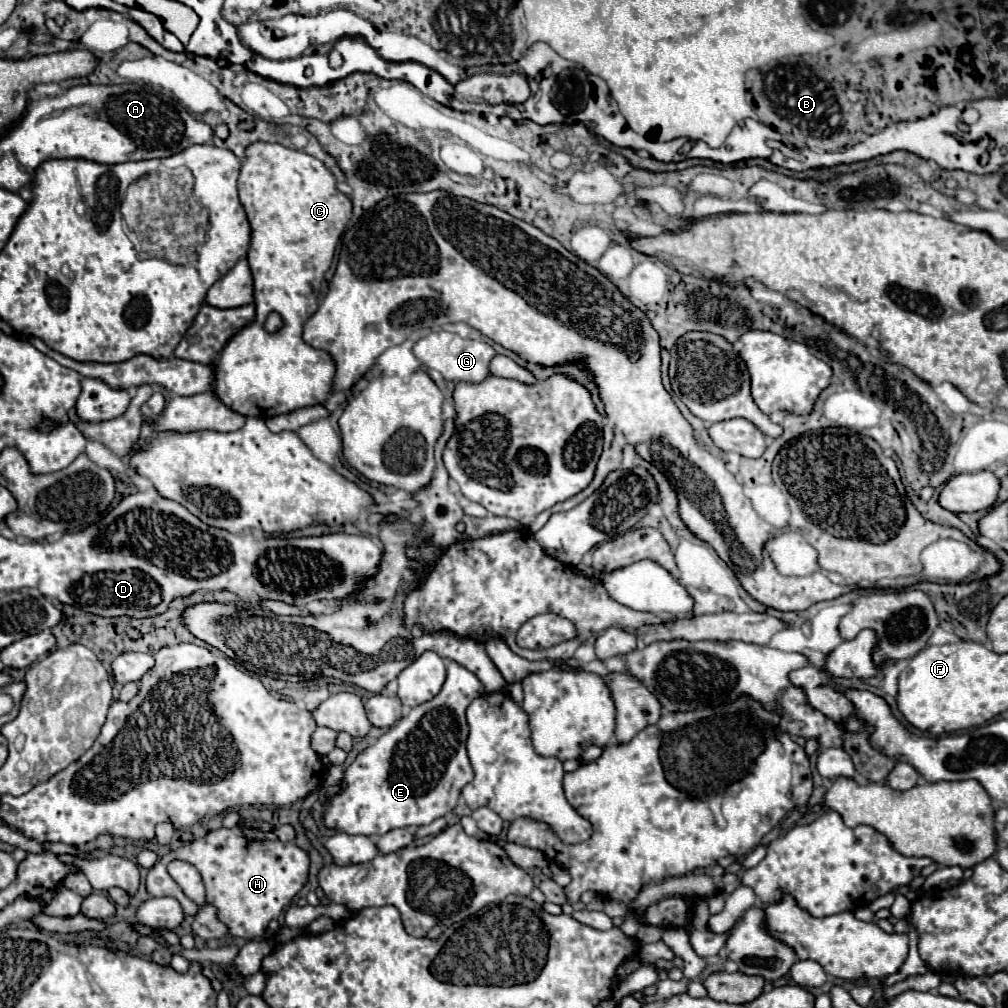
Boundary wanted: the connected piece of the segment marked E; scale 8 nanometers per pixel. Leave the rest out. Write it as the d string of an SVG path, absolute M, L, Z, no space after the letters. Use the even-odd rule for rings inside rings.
M451 662L447 668L447 680L441 692L433 700L421 706L415 706L391 730L387 730L373 746L365 748L351 766L345 768L345 788L341 794L333 796L327 802L325 824L329 828L343 830L347 834L383 836L393 828L431 824L435 818L441 818L449 810L453 810L461 794L461 788L473 780L473 768L465 748L467 736L469 736L465 710L483 692L485 688L473 672L469 672L457 662Z

